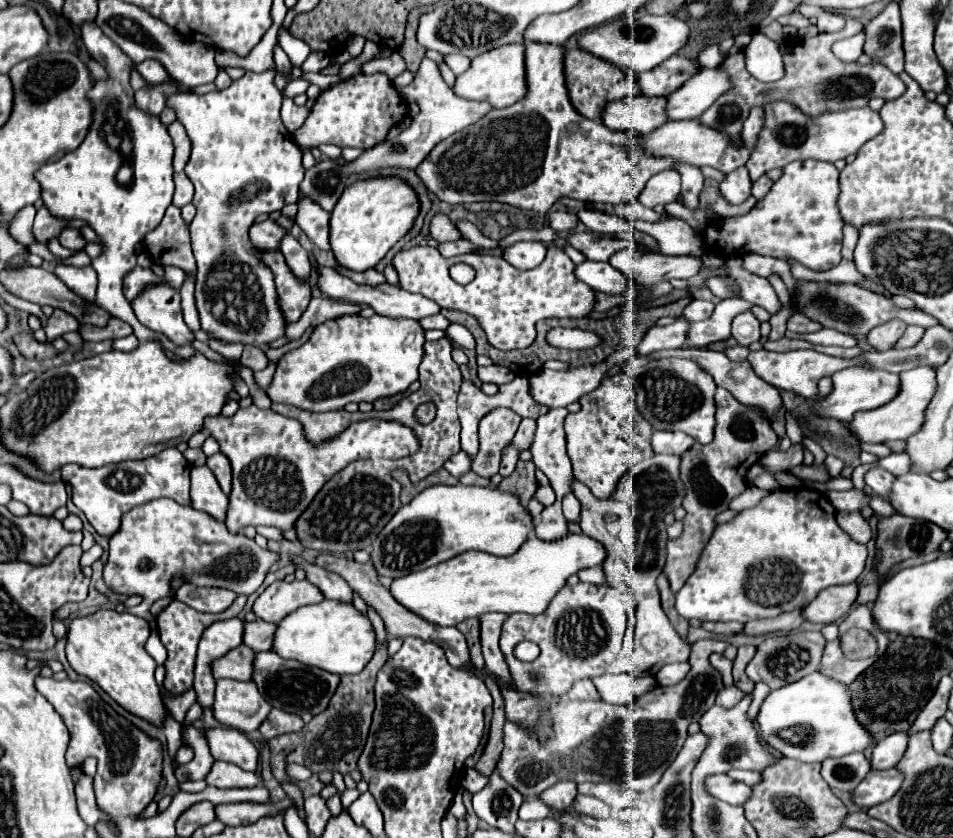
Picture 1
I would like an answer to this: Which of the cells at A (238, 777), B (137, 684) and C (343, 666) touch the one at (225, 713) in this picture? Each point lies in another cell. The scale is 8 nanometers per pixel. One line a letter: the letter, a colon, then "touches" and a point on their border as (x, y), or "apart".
A: apart
B: apart
C: apart

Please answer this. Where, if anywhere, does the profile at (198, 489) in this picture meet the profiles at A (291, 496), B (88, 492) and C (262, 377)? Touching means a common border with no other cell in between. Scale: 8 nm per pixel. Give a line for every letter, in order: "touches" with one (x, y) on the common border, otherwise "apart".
A: touches (228, 508)
B: touches (189, 486)
C: apart

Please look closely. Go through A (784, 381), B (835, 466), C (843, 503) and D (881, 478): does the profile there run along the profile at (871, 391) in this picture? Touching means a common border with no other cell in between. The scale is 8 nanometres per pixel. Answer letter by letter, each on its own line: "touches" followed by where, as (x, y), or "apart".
A: touches (849, 367)
B: apart
C: apart
D: apart

